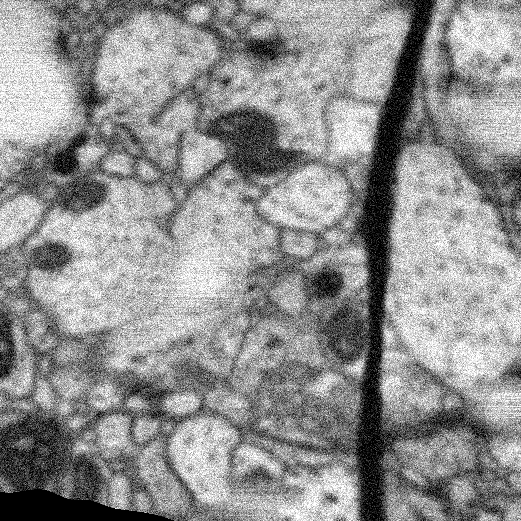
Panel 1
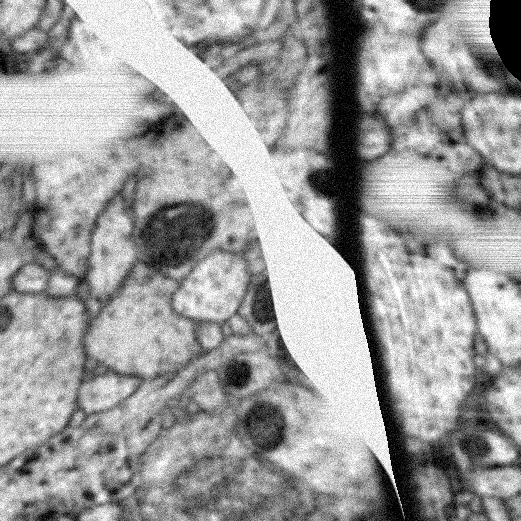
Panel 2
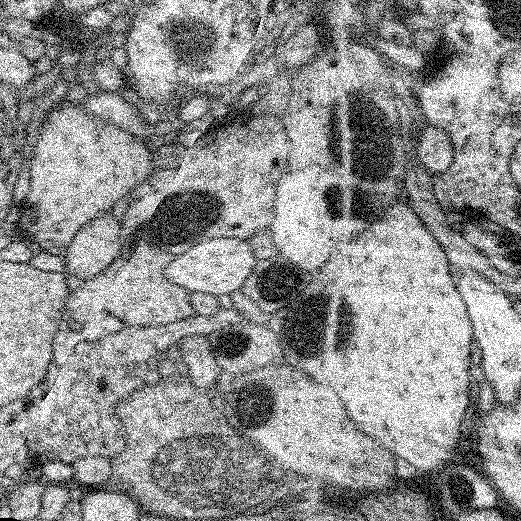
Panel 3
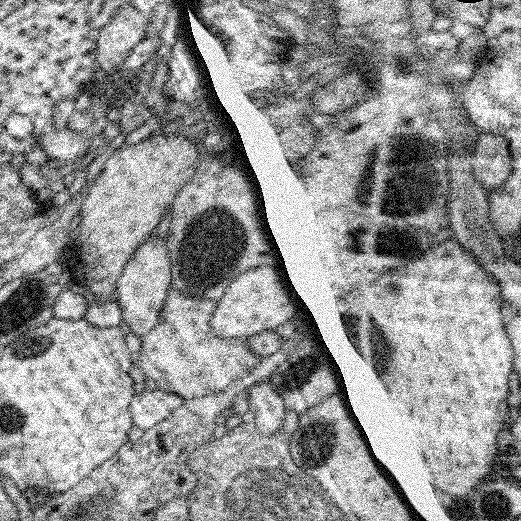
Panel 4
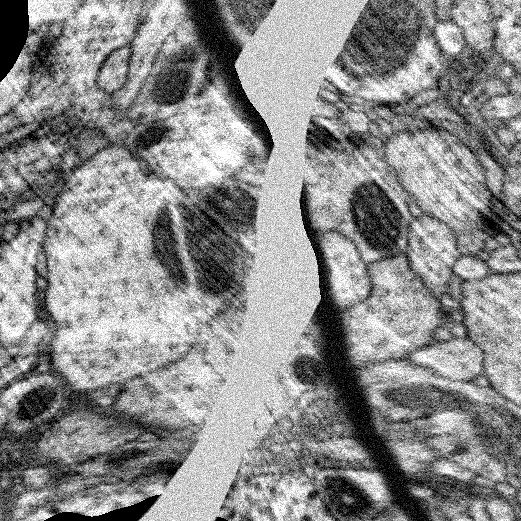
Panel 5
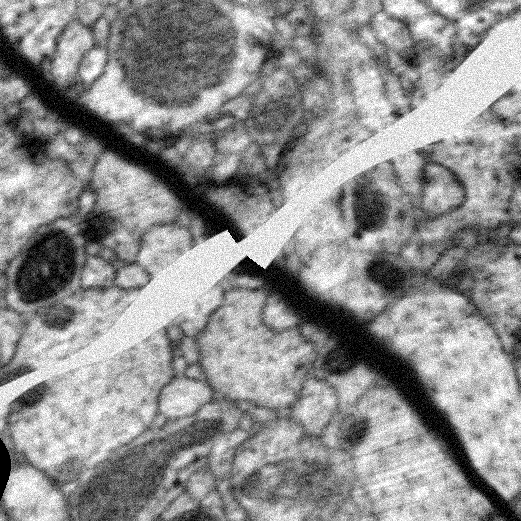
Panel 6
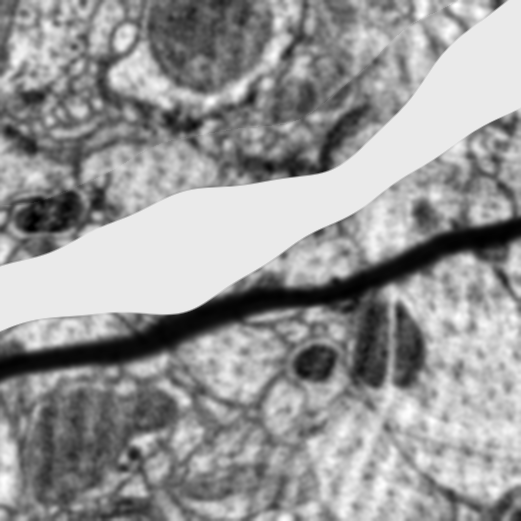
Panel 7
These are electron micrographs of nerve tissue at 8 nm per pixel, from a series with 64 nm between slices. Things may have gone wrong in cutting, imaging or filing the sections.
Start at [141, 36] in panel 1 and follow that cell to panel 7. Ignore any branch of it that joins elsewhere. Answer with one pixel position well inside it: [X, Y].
[157, 183]

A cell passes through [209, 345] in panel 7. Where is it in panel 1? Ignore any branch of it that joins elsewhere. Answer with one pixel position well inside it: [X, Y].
[217, 224]

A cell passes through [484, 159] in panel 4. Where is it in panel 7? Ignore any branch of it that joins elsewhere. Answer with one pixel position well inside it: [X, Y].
[490, 205]

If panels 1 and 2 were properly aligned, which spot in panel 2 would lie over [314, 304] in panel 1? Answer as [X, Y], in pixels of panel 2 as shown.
[226, 394]

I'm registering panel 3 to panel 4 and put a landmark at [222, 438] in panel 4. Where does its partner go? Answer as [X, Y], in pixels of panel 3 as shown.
[153, 390]

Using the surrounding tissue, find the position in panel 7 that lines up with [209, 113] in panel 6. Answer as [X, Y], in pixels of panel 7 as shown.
[232, 95]

